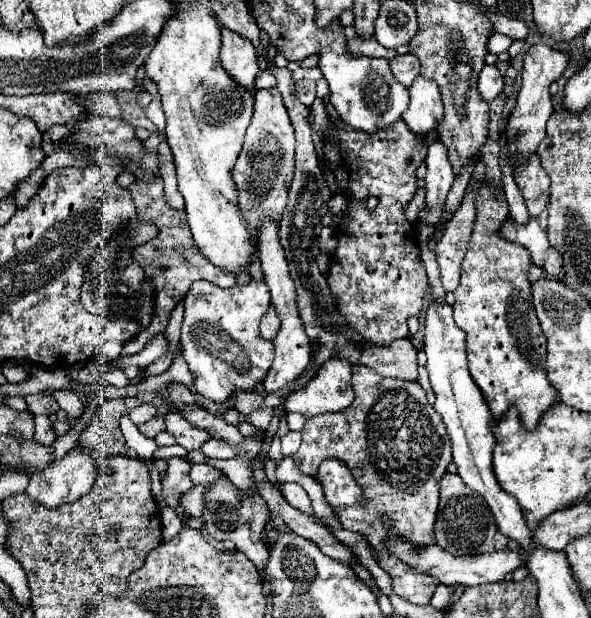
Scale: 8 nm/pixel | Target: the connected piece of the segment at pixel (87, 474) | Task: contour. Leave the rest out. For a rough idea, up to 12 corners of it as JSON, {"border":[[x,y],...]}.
{"border":[[88,451],[32,473],[24,491],[46,509],[78,501],[94,483]]}

